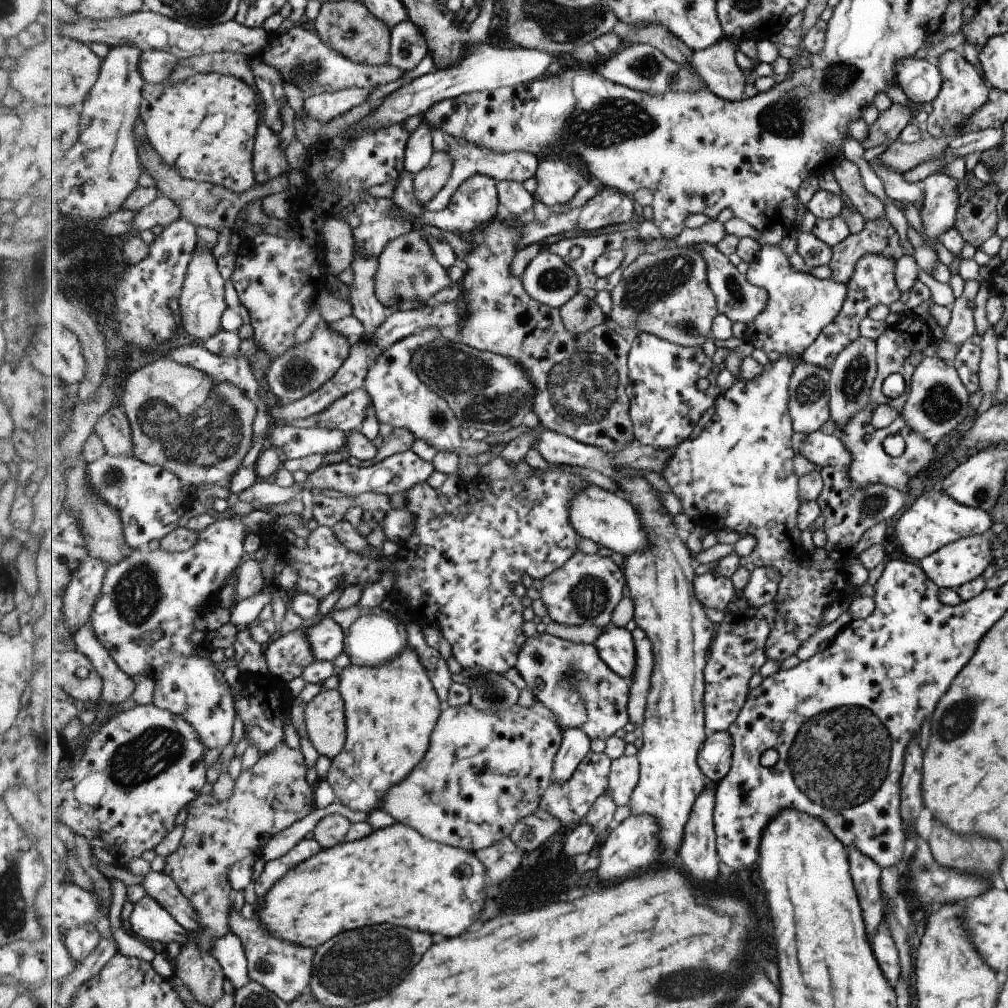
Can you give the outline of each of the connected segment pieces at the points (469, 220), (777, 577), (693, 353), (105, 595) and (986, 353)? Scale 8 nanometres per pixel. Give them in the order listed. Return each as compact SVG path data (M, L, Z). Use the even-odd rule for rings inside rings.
M477 174L468 178L457 190L453 196L449 206L439 212L431 212L430 210L424 210L421 214L421 218L413 218L411 214L405 212L399 208L397 212L393 212L395 218L405 218L412 224L421 224L422 226L437 227L445 232L453 232L460 235L463 239L469 241L469 238L473 236L473 232L485 226L485 224L491 224L493 220L497 218L497 212L499 212L500 205L500 192L497 192L497 182L493 177Z
M756 567L743 595L753 608L767 606L776 600L781 586L781 572L775 568Z
M640 332L630 339L629 350L629 398L632 400L632 422L636 430L637 443L645 446L651 445L663 450L675 450L685 440L691 438L697 424L704 418L704 414L714 406L716 400L723 394L723 390L717 384L717 376L721 374L721 368L707 354L703 348L687 348L677 346L673 342L663 340L648 332ZM706 378L710 386L706 390L699 388L699 380Z
M254 510L244 516L243 520L221 519L208 525L200 532L199 542L186 551L174 553L156 545L136 548L129 558L108 568L101 596L92 612L90 621L93 630L113 660L131 677L152 677L156 682L154 705L188 720L189 724L195 726L208 749L223 750L231 744L237 718L236 697L233 696L223 670L219 670L216 663L211 662L207 656L197 652L199 648L208 647L206 642L191 642L193 632L197 630L195 620L219 606L220 600L215 596L220 594L231 574L243 564L243 542L247 534L252 531L260 533L275 522L273 514Z
M990 325L985 334L981 335L980 344L980 361L977 369L978 384L981 389L981 400L979 401L976 414L985 412L993 405L992 396L997 392L998 358L996 350L996 338L993 334L993 328Z

